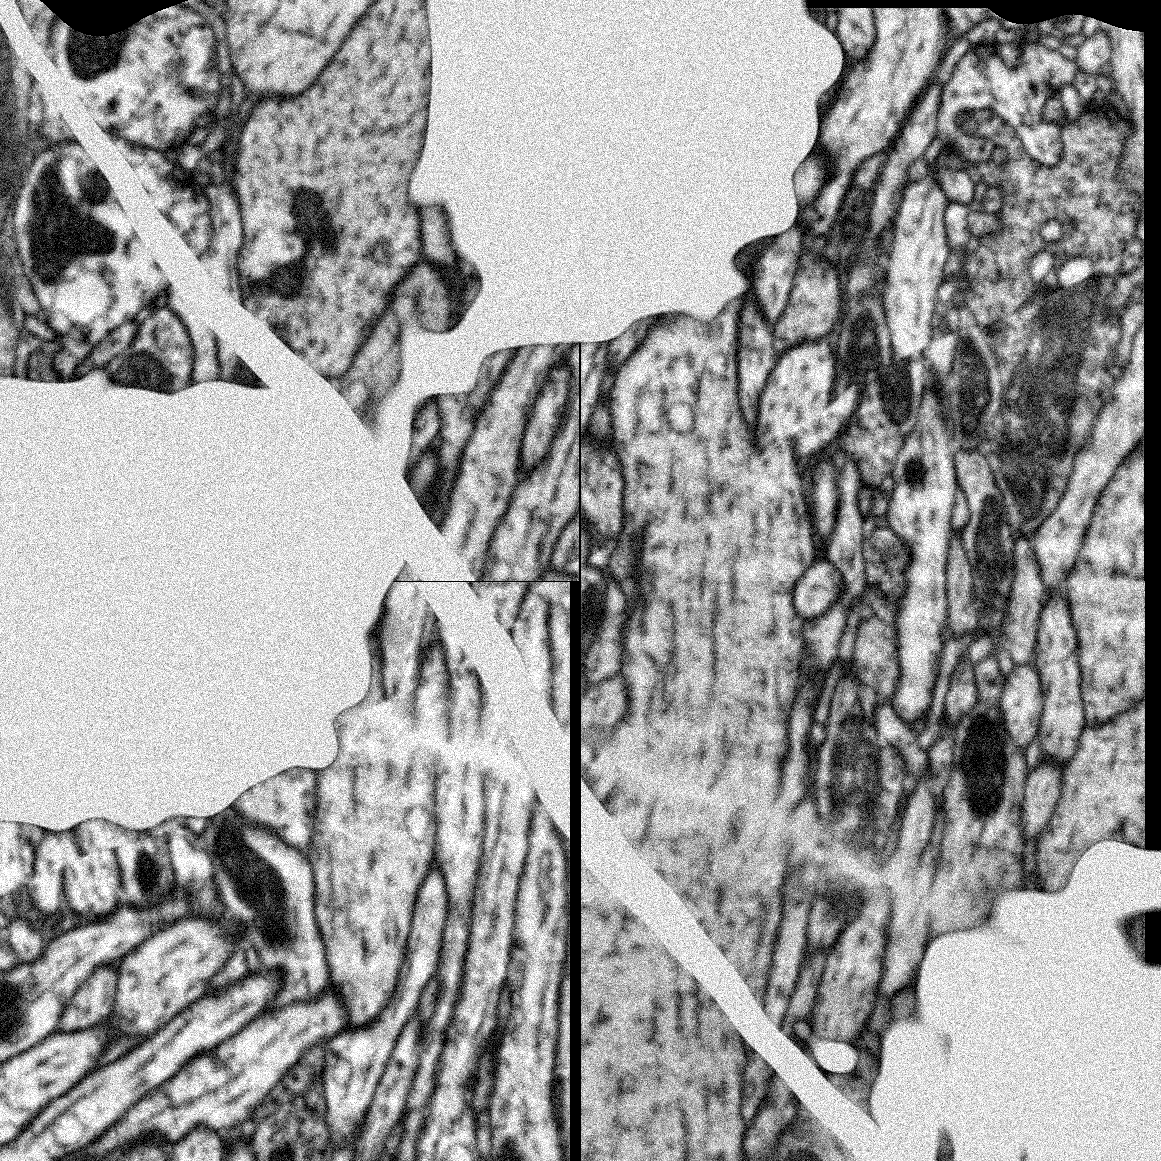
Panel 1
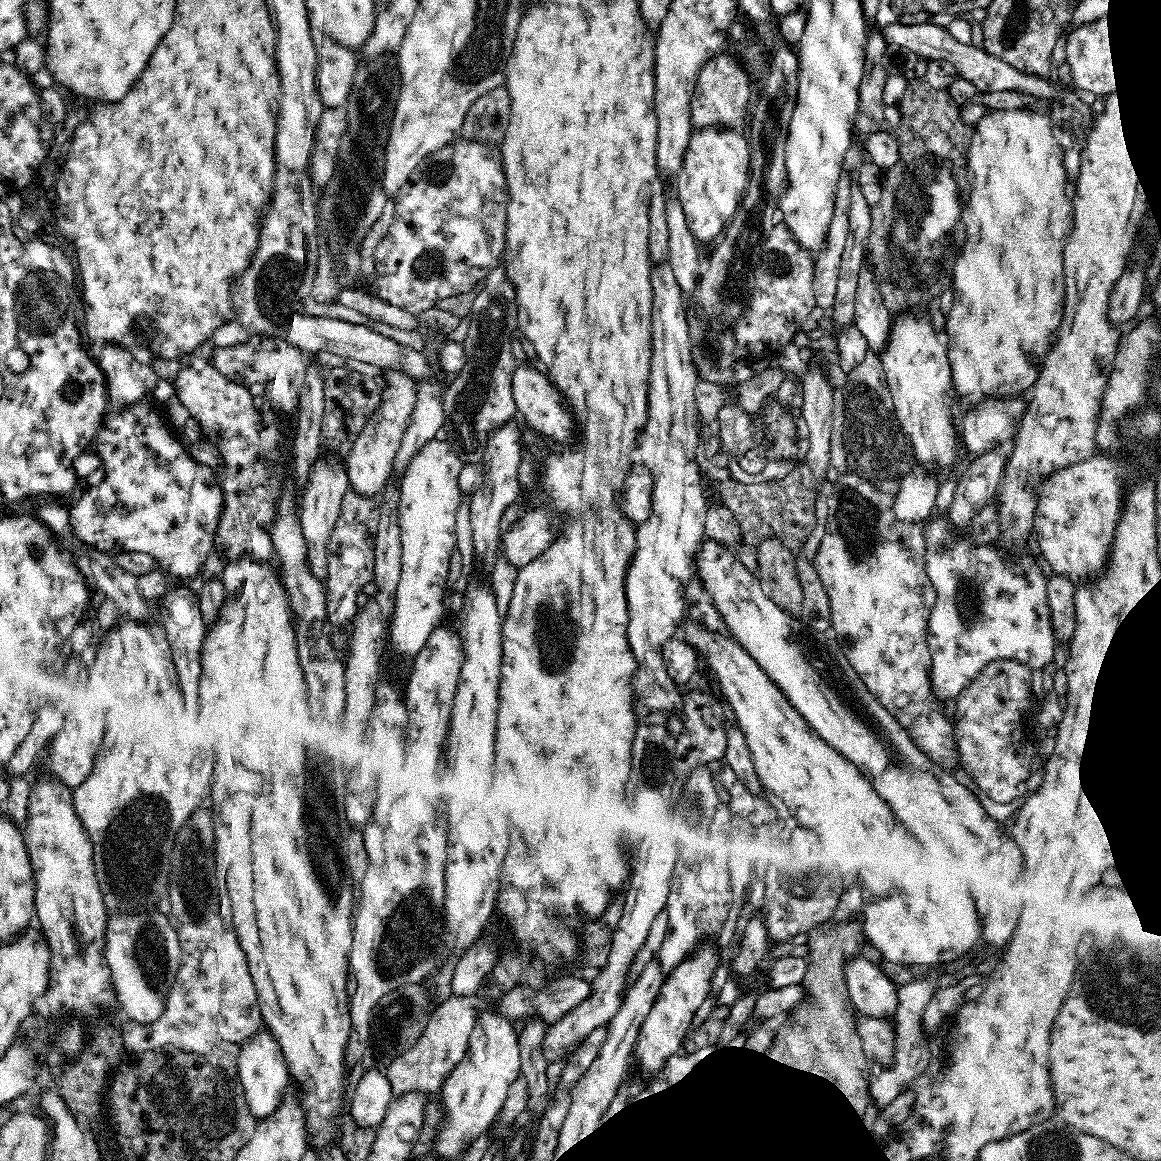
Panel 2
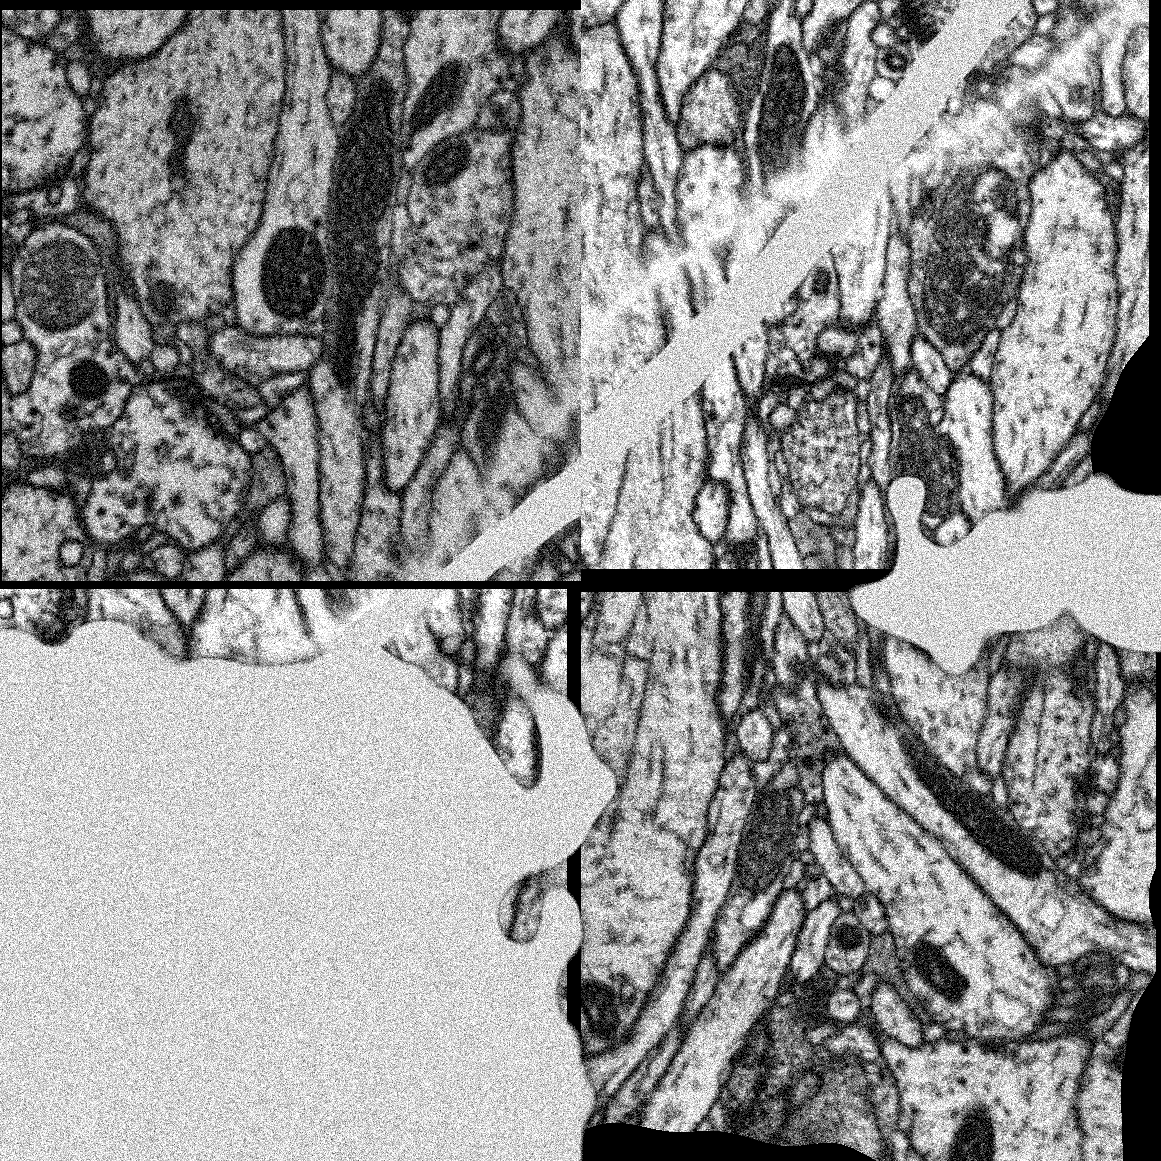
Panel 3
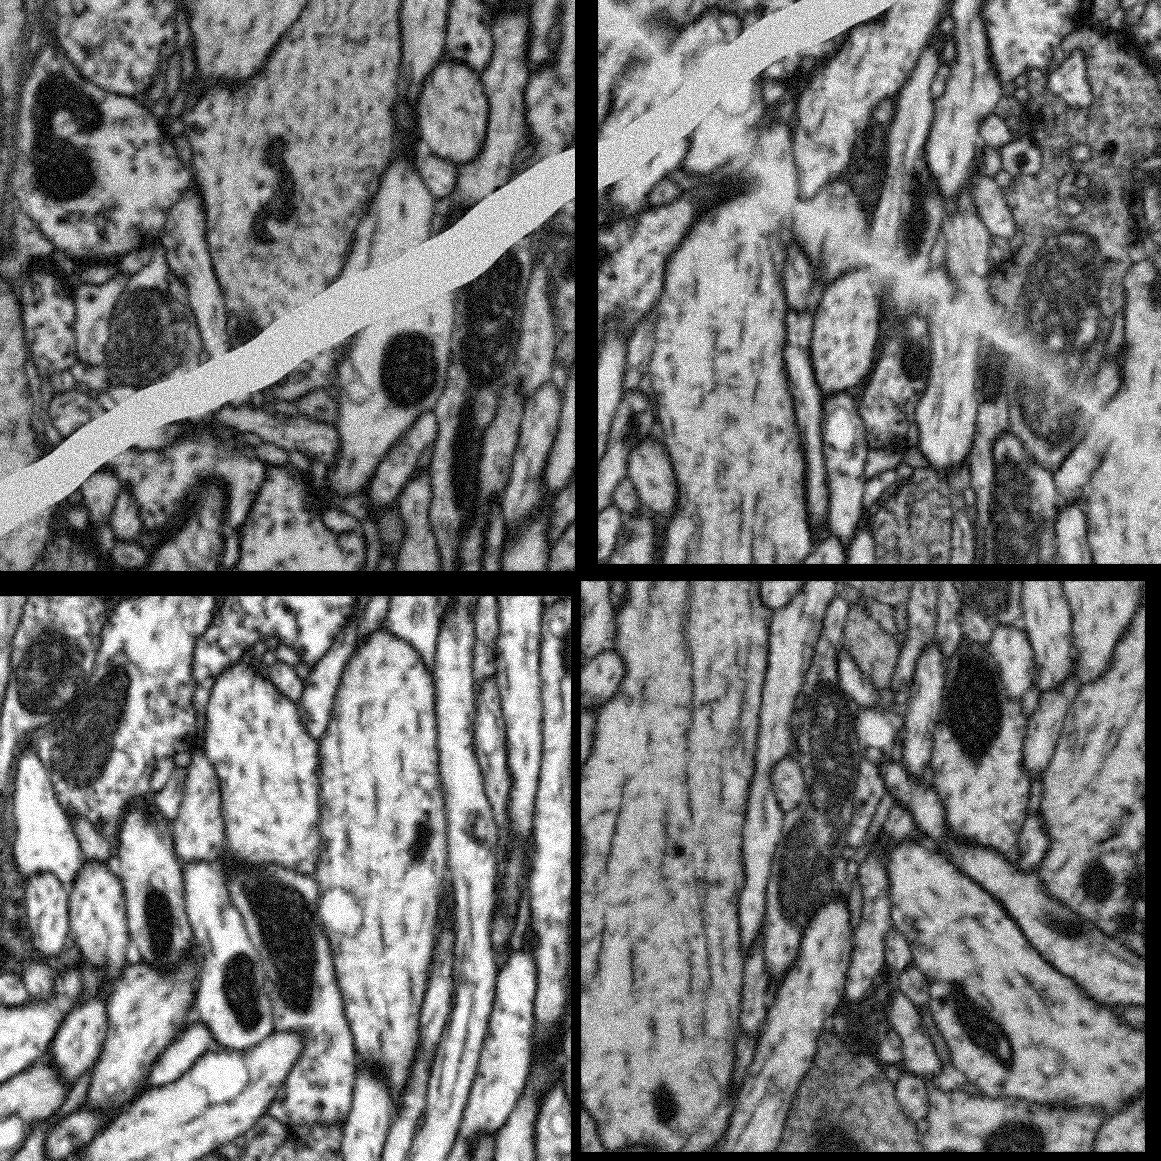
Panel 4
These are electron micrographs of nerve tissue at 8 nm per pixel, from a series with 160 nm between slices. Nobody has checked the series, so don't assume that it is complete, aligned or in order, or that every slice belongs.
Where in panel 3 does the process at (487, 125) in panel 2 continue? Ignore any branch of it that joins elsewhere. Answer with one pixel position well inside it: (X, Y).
(504, 110)

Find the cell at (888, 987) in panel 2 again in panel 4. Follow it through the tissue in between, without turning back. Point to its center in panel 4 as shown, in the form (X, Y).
(919, 1054)

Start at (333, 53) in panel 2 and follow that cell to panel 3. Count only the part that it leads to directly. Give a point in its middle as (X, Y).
(341, 100)

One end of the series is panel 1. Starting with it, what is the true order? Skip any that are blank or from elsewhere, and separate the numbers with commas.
1, 4, 3, 2

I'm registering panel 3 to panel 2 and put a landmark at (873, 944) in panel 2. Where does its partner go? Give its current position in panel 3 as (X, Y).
(915, 989)

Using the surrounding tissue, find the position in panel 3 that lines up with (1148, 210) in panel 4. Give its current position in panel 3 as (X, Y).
(1062, 130)

